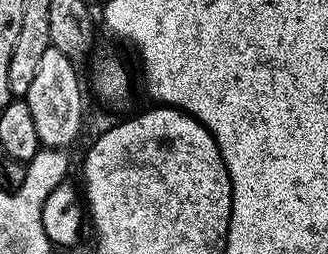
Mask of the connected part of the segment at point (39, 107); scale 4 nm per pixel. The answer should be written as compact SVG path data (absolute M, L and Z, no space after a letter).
M49 46L39 61L39 69L35 69L31 89L27 89L23 98L27 109L31 109L31 118L35 120L35 130L39 133L42 148L64 148L64 143L71 142L81 131L81 122L85 119L85 99L81 96L81 79L77 76L77 67L78 64L69 59L66 53Z

